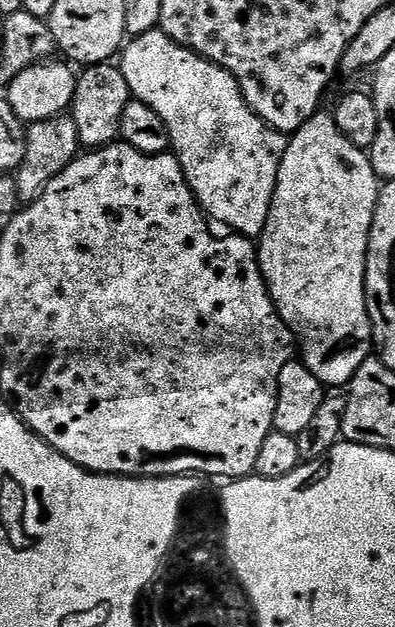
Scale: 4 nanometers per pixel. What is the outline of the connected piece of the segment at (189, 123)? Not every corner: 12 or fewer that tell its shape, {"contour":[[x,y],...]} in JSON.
{"contour":[[159,28],[118,65],[205,215],[259,239],[288,138]]}

